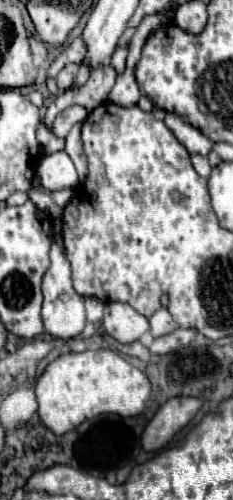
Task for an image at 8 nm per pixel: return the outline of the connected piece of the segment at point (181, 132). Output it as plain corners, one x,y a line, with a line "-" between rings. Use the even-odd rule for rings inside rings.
167,114
165,116
165,124
167,128
175,134
175,138
187,148
189,154
201,154
201,156
207,156
213,148
213,142
201,132
197,130
195,126
183,122
177,114

